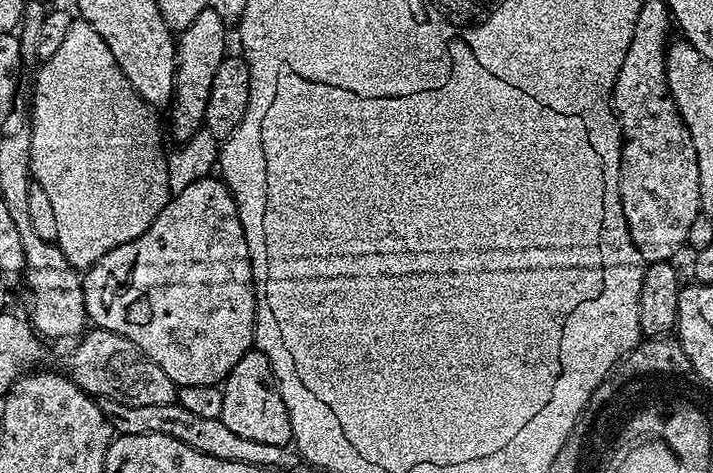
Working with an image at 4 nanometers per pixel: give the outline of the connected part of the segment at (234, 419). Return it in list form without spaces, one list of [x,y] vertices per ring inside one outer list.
[[[259,350],[247,352],[238,362],[238,366],[230,370],[222,387],[224,397],[219,420],[229,430],[234,430],[238,438],[250,438],[250,442],[266,442],[266,446],[279,448],[293,443],[290,414],[286,410],[286,402],[282,402],[282,394],[275,376],[272,375],[266,353]]]

